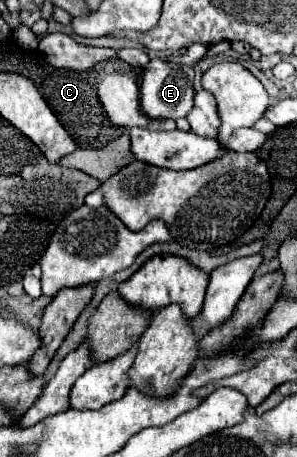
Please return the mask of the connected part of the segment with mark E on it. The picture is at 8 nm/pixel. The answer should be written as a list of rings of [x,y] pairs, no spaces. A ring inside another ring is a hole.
[[[152,59],[146,65],[146,73],[140,87],[140,103],[142,111],[152,119],[178,119],[186,117],[194,107],[194,69],[190,65],[174,65],[164,59]]]

